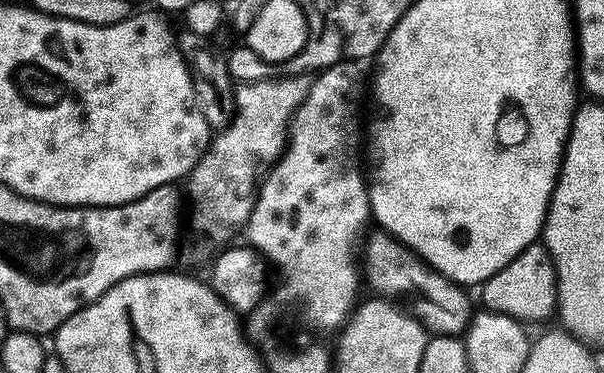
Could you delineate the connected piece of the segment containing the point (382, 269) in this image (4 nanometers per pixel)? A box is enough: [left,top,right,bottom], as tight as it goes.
[368,231,472,335]

